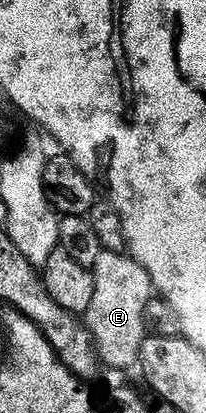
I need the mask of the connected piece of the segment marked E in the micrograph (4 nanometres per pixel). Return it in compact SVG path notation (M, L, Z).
M103 251L99 259L95 259L91 268L95 279L95 291L91 295L91 303L83 315L83 321L93 337L93 346L97 348L100 364L110 365L113 369L134 368L137 365L141 341L147 336L143 323L143 307L151 296L147 271L143 271L143 267L139 267L139 263L130 257L128 252L116 253L115 251Z

